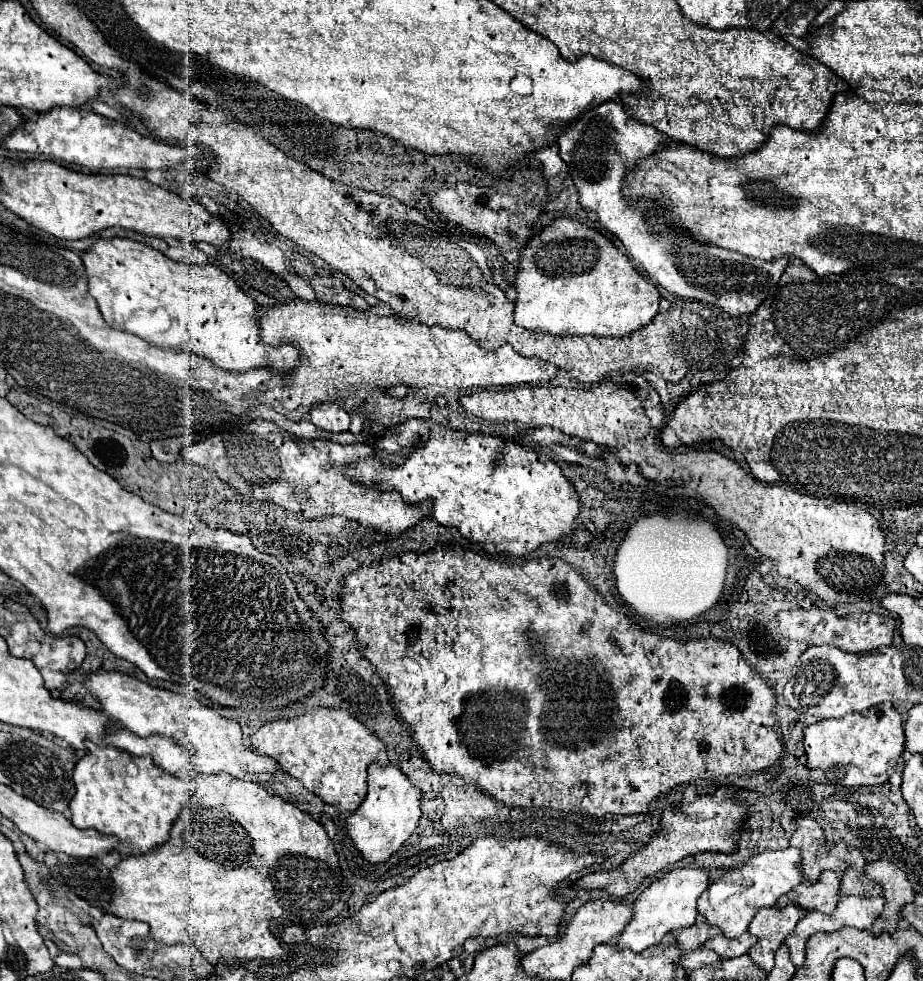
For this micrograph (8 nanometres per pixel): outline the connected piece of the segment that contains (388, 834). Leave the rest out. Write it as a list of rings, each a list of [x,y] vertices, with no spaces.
[[[370,764],[368,768],[368,794],[360,808],[348,816],[348,834],[362,856],[370,856],[372,864],[386,862],[410,838],[420,820],[420,790],[410,784],[398,766]]]

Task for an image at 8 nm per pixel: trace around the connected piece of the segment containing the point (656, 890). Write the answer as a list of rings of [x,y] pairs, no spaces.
[[[684,866],[684,868],[674,868],[670,870],[664,878],[654,880],[634,902],[634,916],[626,924],[624,932],[618,934],[614,940],[616,948],[632,950],[632,952],[642,952],[662,940],[664,934],[674,932],[678,928],[692,926],[696,922],[698,910],[696,910],[696,900],[700,894],[706,890],[706,870],[698,866]]]

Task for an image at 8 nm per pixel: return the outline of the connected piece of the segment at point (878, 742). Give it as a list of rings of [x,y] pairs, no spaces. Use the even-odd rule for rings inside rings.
[[[878,704],[868,710],[868,714],[854,712],[844,718],[822,718],[808,726],[804,730],[804,748],[810,769],[821,769],[826,772],[829,780],[836,780],[846,787],[854,787],[854,784],[866,784],[866,786],[878,786],[889,779],[889,774],[900,762],[900,756],[904,752],[904,730],[902,730],[902,718],[894,710],[892,704]]]

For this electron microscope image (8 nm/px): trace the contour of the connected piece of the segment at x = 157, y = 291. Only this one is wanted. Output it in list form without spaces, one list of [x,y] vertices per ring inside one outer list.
[[[98,238],[82,256],[88,276],[88,292],[98,302],[104,320],[116,328],[140,336],[142,340],[160,348],[182,348],[196,352],[216,366],[226,370],[248,370],[254,366],[272,366],[276,372],[288,372],[298,364],[298,350],[292,346],[270,348],[260,340],[256,320],[258,304],[246,296],[231,276],[211,265],[188,265],[166,258],[162,252],[152,250],[128,238]]]

